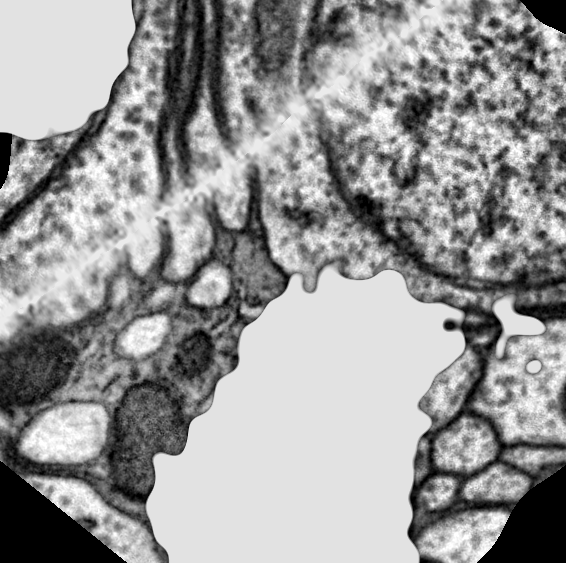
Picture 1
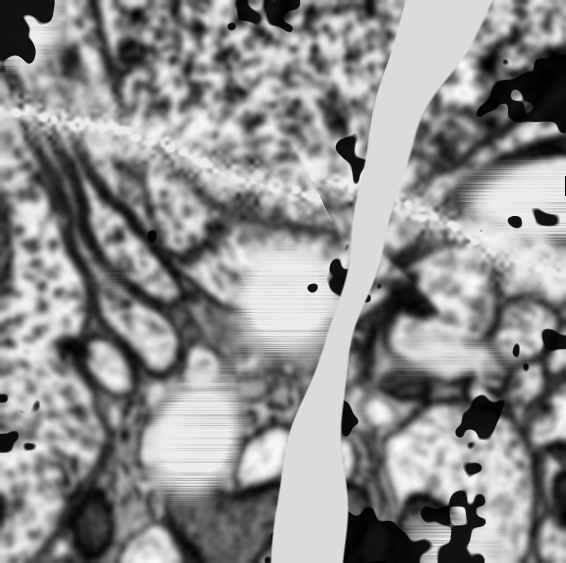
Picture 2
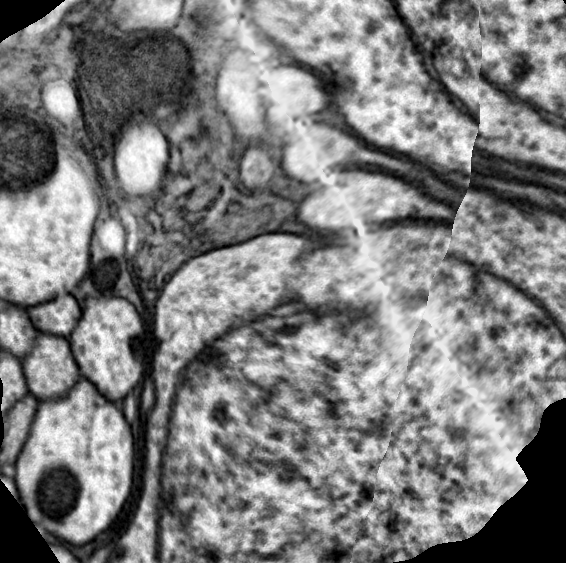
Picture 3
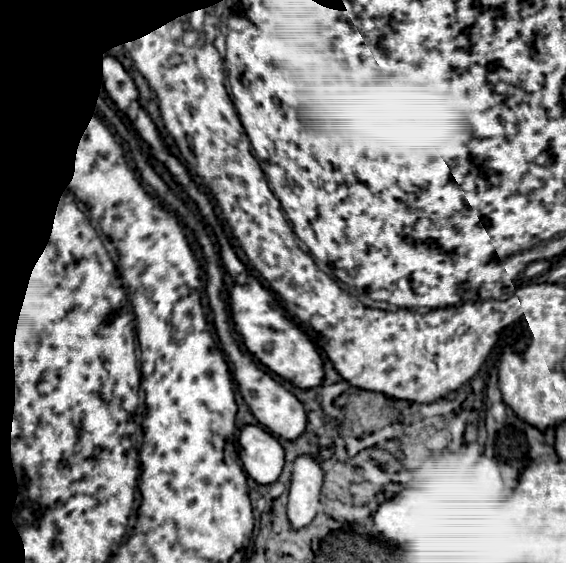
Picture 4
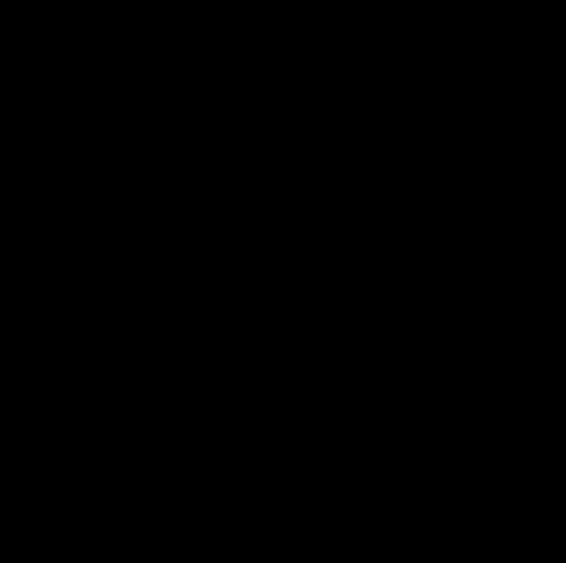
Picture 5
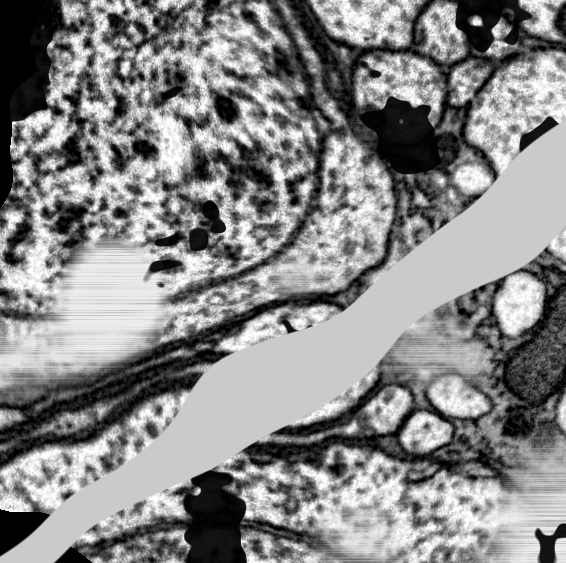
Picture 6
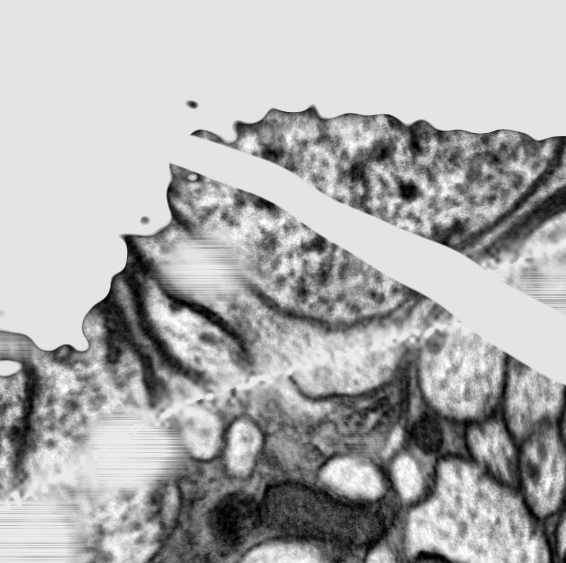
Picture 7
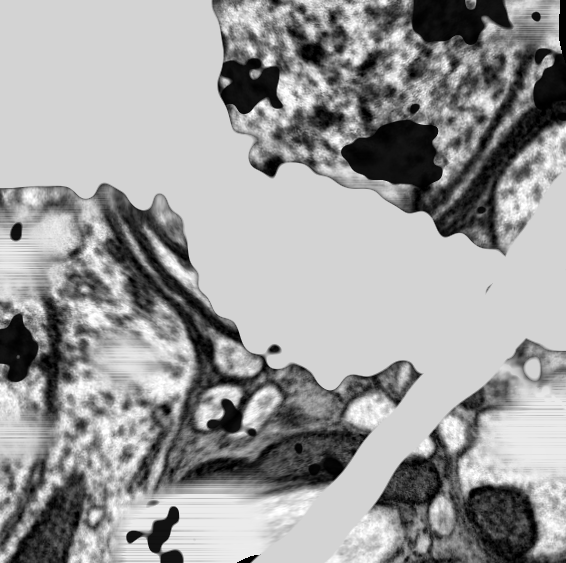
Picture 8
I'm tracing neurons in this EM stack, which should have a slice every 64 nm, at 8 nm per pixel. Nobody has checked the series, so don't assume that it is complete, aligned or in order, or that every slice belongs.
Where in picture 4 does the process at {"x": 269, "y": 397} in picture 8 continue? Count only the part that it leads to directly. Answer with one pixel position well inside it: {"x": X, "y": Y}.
{"x": 305, "y": 492}

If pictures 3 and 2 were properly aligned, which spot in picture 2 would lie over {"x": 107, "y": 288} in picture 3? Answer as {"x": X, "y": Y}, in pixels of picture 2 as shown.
{"x": 412, "y": 372}

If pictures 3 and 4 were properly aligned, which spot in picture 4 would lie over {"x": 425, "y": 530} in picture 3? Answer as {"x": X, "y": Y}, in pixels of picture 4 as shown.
{"x": 438, "y": 8}

